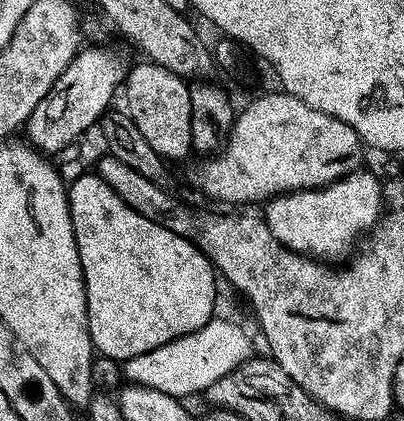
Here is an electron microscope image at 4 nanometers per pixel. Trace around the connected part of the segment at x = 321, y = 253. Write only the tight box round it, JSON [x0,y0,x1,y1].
[265,172,384,259]

